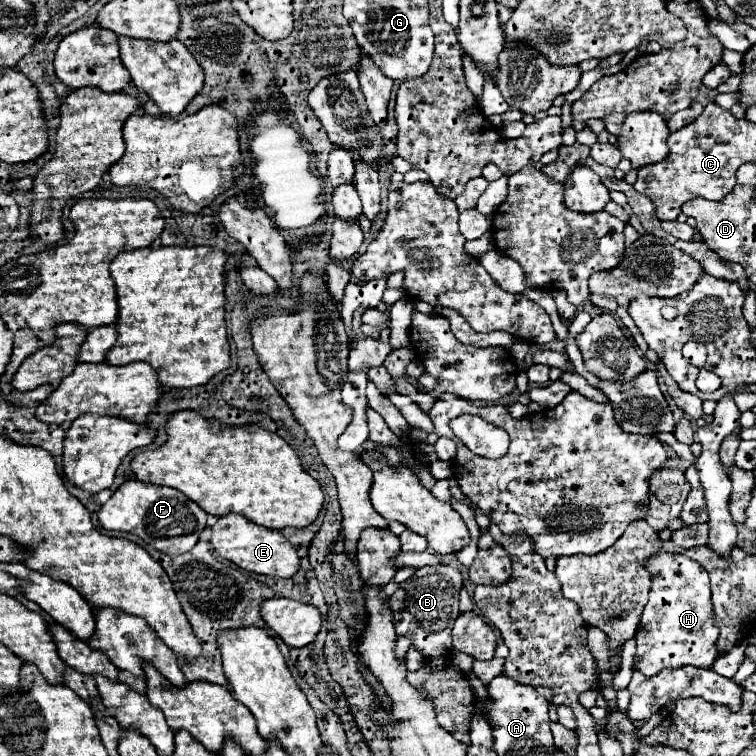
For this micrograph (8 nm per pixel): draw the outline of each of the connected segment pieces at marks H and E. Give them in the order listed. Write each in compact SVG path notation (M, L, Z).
M658 551L650 555L644 567L652 577L652 589L650 601L642 611L640 625L634 637L636 655L632 669L642 671L646 677L658 675L664 667L692 665L710 669L712 663L720 657L716 645L720 631L714 623L708 573L696 561L670 551Z
M228 513L216 521L212 527L212 545L222 555L224 559L232 561L240 569L252 571L252 573L262 573L270 577L292 577L300 569L300 557L292 543L284 539L280 531L256 527L252 521L248 521L240 513Z

